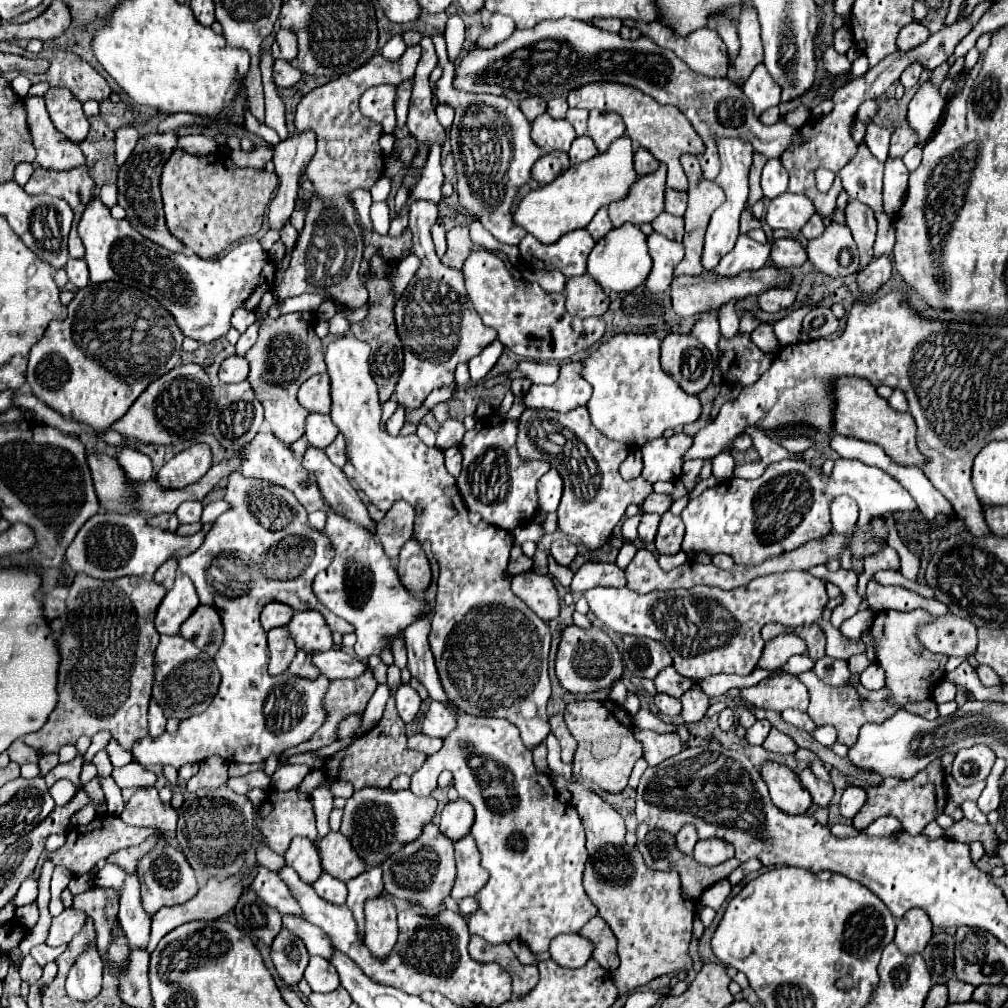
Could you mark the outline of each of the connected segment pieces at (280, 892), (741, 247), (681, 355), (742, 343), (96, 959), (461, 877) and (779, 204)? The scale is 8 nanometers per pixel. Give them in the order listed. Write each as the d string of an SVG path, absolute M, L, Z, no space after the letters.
M257 865L257 877L249 889L255 891L261 897L261 901L275 907L283 915L303 915L287 883L281 877L277 877L277 873L271 873L261 865Z
M739 235L737 245L731 253L723 257L723 261L713 269L713 273L721 273L725 277L731 277L733 273L741 273L745 269L759 269L769 259L771 243L757 243L749 235Z
M667 335L661 343L661 367L689 395L699 395L713 375L713 357L691 335Z
M735 335L733 339L719 341L721 359L719 369L725 383L753 385L773 363L775 353L765 353L753 345L749 335Z
M91 947L77 959L69 975L71 977L67 977L65 985L69 997L89 1001L101 991L101 957L95 947Z
M465 835L463 839L455 841L455 860L457 873L451 897L459 901L483 889L489 873L481 867L481 855L471 835Z
M787 191L769 201L765 221L771 229L787 229L791 233L797 233L813 213L815 207L805 195L795 195Z

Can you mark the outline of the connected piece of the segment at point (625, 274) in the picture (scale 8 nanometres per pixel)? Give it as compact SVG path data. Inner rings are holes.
M625 225L613 229L593 247L589 255L587 273L605 289L605 291L629 291L645 281L651 269L651 257L645 245L645 235L635 225Z

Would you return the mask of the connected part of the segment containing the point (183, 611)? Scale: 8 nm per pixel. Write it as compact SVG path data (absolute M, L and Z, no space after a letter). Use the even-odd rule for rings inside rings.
M181 573L175 579L173 589L165 595L157 609L155 617L155 629L159 635L177 635L181 623L197 609L199 597L193 589L193 583L189 577L183 577Z

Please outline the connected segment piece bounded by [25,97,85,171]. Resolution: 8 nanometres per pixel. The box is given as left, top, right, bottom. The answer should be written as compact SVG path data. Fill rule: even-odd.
M43 97L25 99L25 109L27 109L33 143L37 149L39 167L53 171L69 171L73 167L85 165L85 157L79 145L73 145L67 137L61 137L53 121L49 121Z

